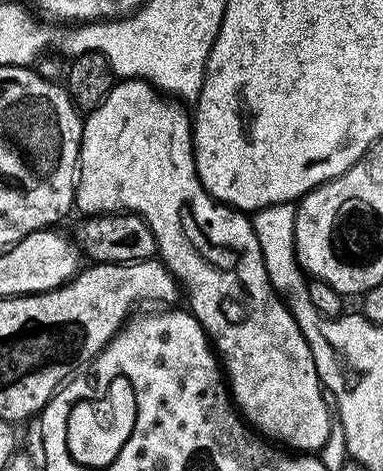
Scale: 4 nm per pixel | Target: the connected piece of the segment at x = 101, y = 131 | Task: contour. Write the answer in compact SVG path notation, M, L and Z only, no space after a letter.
M120 79L115 83L109 90L107 97L93 111L86 113L83 122L83 137L79 147L79 167L75 178L74 207L76 209L80 208L84 217L106 216L113 212L133 212L145 221L149 226L149 230L153 230L153 238L156 239L158 248L158 259L162 260L164 266L175 275L176 281L181 285L185 296L187 292L188 305L186 304L186 307L191 315L197 318L197 322L201 327L207 331L207 338L211 341L214 351L221 361L225 380L229 385L230 395L233 397L238 411L245 417L246 423L252 429L262 433L264 437L270 438L288 449L298 450L303 454L318 453L329 436L330 420L333 417L333 412L325 404L323 388L319 383L317 366L313 362L309 342L305 342L293 314L273 290L273 286L269 282L269 274L265 274L265 258L261 254L260 244L257 243L257 234L251 225L251 216L248 213L239 211L237 208L230 208L227 204L219 203L201 186L195 169L195 151L193 150L193 138L191 137L193 120L188 109L186 112L182 107L186 108L182 103L168 98L145 80Z

